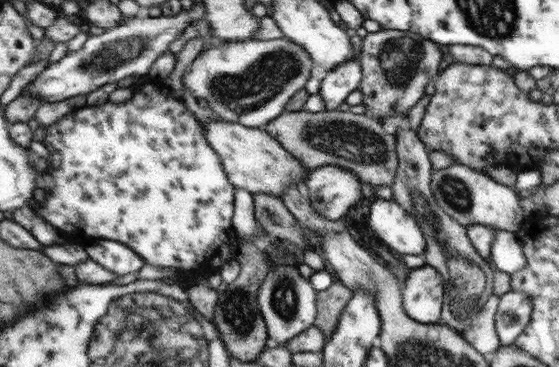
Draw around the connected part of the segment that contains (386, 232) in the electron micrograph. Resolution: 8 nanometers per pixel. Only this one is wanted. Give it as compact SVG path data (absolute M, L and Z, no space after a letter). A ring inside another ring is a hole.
M373 197L368 215L369 226L396 252L425 254L426 237L416 222L393 198Z

